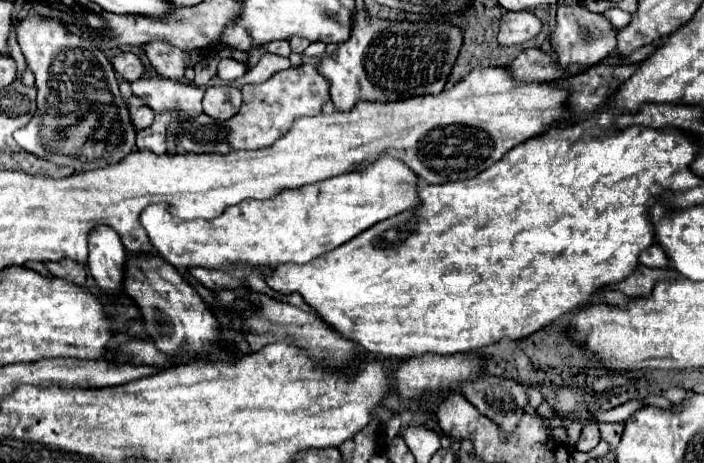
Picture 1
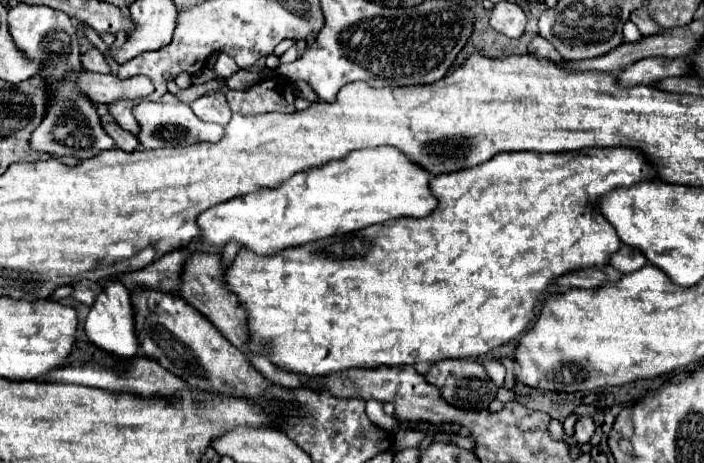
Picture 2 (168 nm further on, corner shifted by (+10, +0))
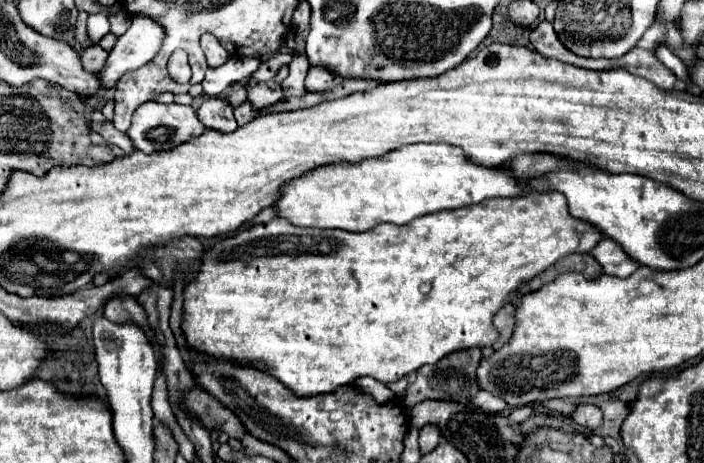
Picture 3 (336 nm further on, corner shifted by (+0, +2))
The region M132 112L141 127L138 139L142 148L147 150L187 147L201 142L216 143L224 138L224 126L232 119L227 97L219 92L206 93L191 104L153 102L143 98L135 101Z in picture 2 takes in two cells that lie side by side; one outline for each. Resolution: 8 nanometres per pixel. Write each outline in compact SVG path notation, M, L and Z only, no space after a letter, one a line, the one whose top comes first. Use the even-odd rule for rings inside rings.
M206 93L192 101L190 106L193 113L203 122L226 126L229 124L229 120L232 119L230 104L223 93Z
M143 98L135 101L132 112L141 127L138 139L142 148L147 150L187 147L201 142L216 143L225 136L224 126L201 121L190 104L153 102Z

